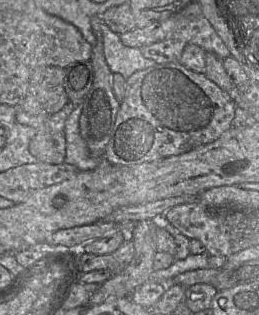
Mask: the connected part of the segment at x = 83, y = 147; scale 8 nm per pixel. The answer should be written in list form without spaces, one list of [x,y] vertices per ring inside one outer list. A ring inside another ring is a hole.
[[[82,103],[76,105],[65,120],[65,163],[76,166],[80,171],[93,170],[101,163],[102,158],[93,157],[85,140],[80,135],[79,118]]]

